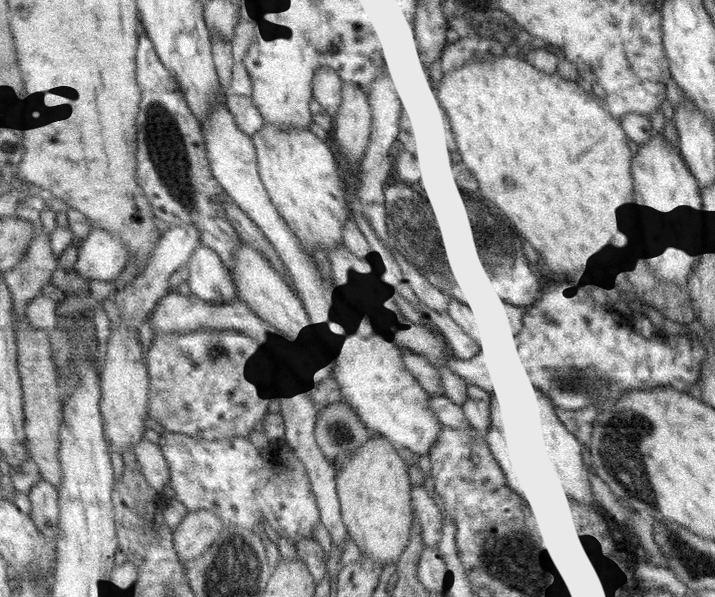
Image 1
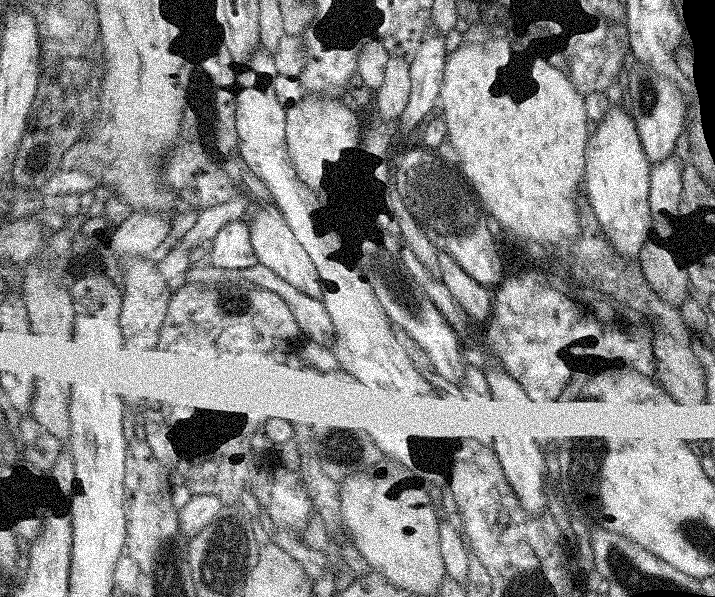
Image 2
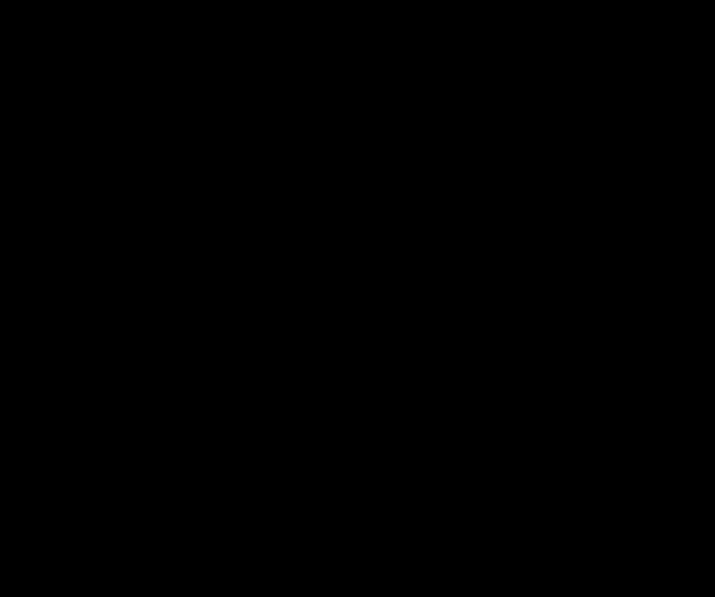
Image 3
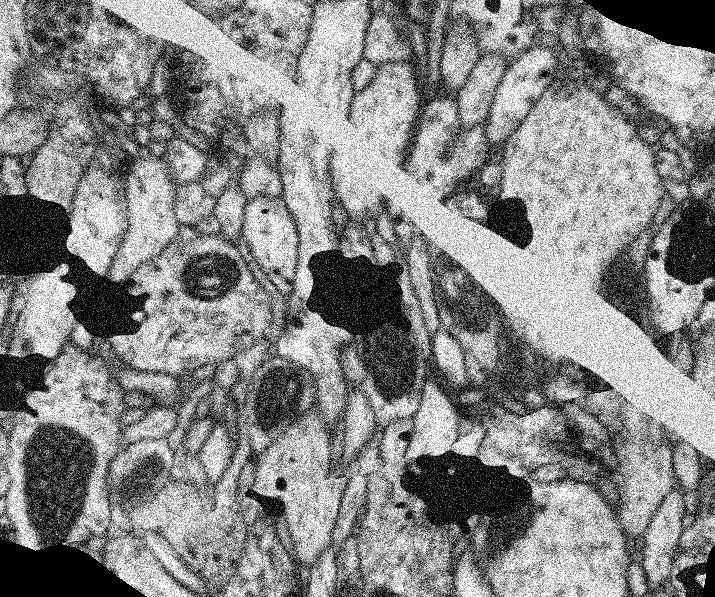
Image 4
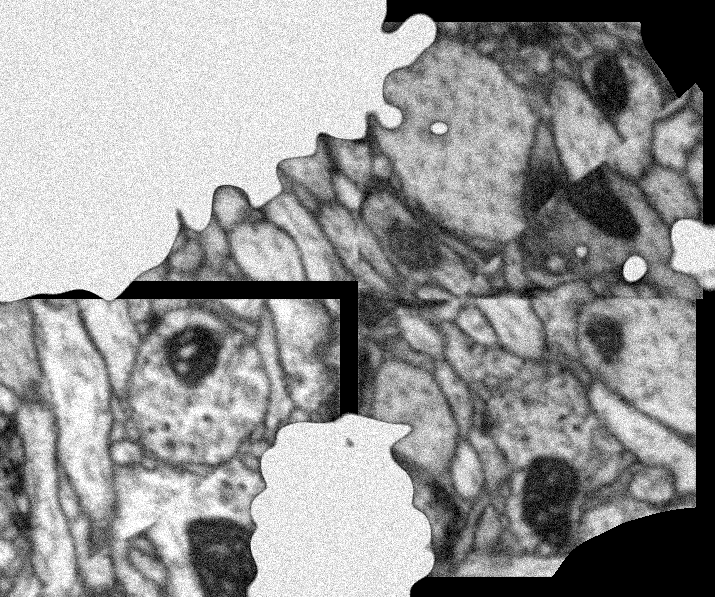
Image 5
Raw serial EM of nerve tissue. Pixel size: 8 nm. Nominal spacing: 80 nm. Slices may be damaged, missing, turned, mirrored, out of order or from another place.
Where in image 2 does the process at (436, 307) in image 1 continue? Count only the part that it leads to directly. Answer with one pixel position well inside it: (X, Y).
(414, 236)

